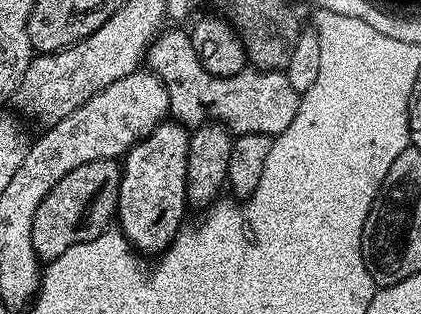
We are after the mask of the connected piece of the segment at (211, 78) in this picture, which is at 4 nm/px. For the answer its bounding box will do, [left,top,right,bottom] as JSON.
[146,27,301,139]

